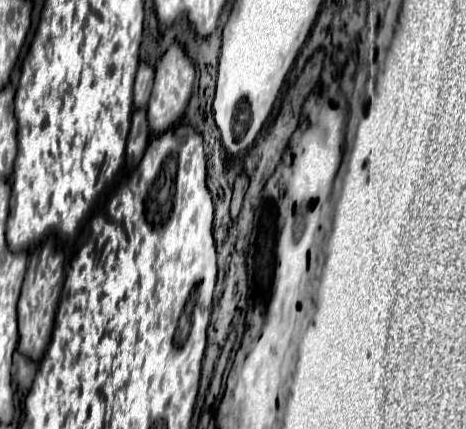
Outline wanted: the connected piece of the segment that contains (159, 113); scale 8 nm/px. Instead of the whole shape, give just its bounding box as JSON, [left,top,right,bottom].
[148,41,194,135]

